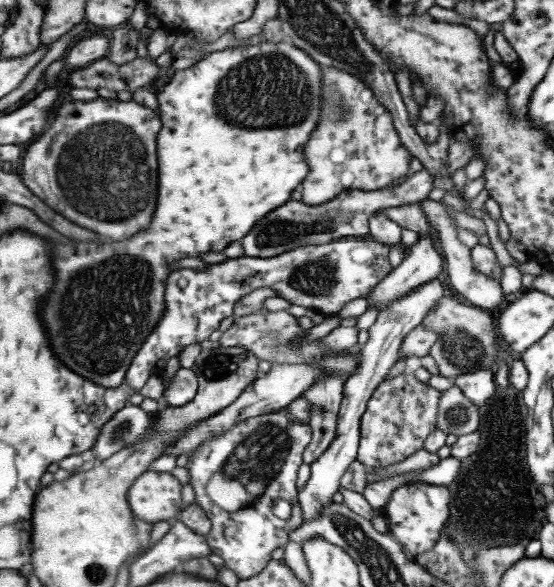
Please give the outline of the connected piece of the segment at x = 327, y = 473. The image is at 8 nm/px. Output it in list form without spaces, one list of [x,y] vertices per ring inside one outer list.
[[[433,280],[433,282],[417,288],[415,292],[409,292],[409,296],[395,300],[391,306],[387,306],[385,310],[379,312],[377,324],[369,330],[371,338],[365,344],[363,352],[359,354],[361,366],[345,384],[345,400],[343,400],[341,414],[339,414],[337,440],[313,464],[313,476],[311,476],[307,488],[303,488],[299,492],[299,500],[301,500],[301,506],[303,506],[303,524],[309,522],[309,520],[315,520],[315,518],[321,518],[321,512],[335,502],[335,494],[341,492],[343,476],[359,460],[361,424],[363,424],[363,416],[369,410],[369,402],[371,402],[375,390],[385,382],[385,376],[395,366],[395,362],[401,358],[401,352],[403,352],[403,346],[405,346],[405,340],[409,338],[409,334],[413,330],[417,330],[417,326],[421,326],[425,322],[425,318],[429,318],[429,314],[441,304],[441,298],[443,298],[441,280]]]

